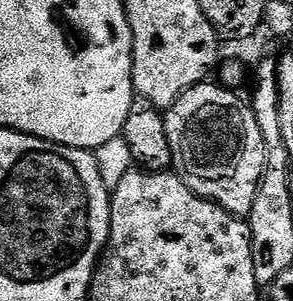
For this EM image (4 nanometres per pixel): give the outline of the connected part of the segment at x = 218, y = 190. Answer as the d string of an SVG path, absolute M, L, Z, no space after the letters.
M201 83L190 87L164 113L166 139L170 139L172 164L175 172L184 178L184 185L191 193L197 193L200 197L223 207L227 213L244 219L254 207L260 180L268 167L268 148L262 139L258 119L252 114L251 108L247 104L240 105L237 94L221 84L208 84Z

